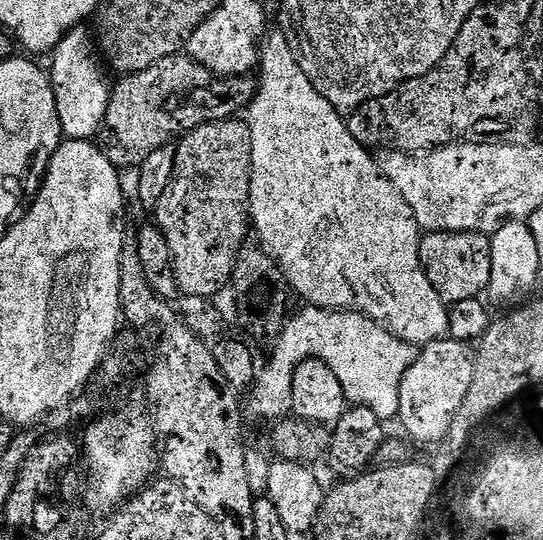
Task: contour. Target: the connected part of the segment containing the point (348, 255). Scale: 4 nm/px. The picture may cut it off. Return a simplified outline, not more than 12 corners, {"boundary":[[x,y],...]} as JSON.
{"boundary":[[282,30],[249,220],[290,291],[416,346],[449,308],[376,157]]}

